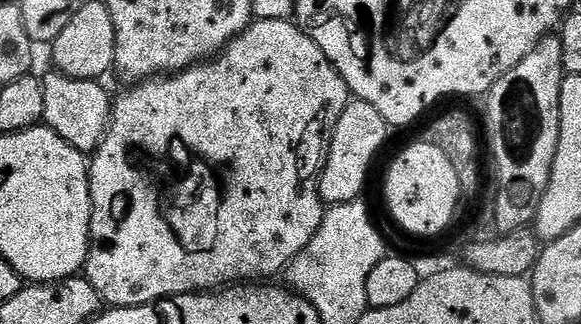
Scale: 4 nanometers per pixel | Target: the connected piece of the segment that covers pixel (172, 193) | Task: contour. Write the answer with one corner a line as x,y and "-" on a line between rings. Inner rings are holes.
256,20
251,26
245,28
232,42
224,47
223,51
216,55
215,58
201,62
198,66
189,66
187,70
181,70
171,76
161,76
146,82
133,85
119,99
115,99
112,107
112,120
104,139
100,141
100,147
91,155
90,165
88,168
88,179
90,180
90,200
92,201
92,215
90,216
90,240
92,243
88,245
88,259
84,262
82,271
83,277
88,279
90,284
94,284
94,288
98,292
101,303
107,304
112,308
123,308
126,306
149,306
152,302
158,302
161,298
173,298
175,294
199,294
201,292
216,292
221,288
231,287
233,284
252,284
257,280
268,280
271,274
283,271
292,265
294,259
298,256
298,252
302,252
302,248
306,248
306,244
310,244
310,240
314,240
314,232
318,232
318,228
324,219
324,211
326,203
320,199
320,191
318,189
318,175
321,173
324,165
324,159
328,153
328,144
332,140
332,133
338,124
338,120
342,116
342,112
348,107
350,101
350,91
348,85
342,80
342,76
330,64
330,60
326,60
326,56
322,52
322,48
318,48
318,44
314,44
312,37
304,30
296,25
295,21
287,22
286,20

